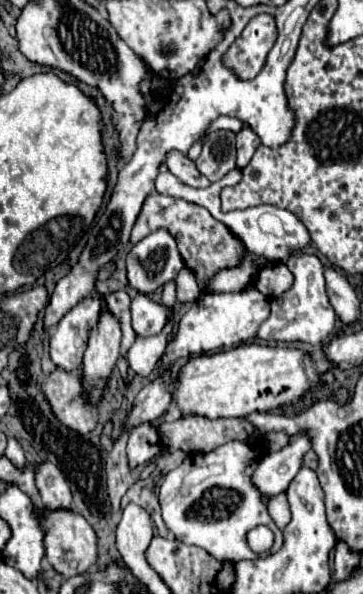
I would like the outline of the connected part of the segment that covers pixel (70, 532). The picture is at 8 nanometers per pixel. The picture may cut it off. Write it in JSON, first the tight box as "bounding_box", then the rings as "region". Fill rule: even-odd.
{"bounding_box":[43,512,99,578],"region":[[[47,512],[43,516],[43,528],[47,532],[45,536],[45,558],[49,560],[49,564],[65,578],[71,576],[79,576],[89,572],[99,558],[97,552],[97,534],[95,530],[87,524],[87,520],[83,520],[83,516],[79,516],[77,512]]]}

